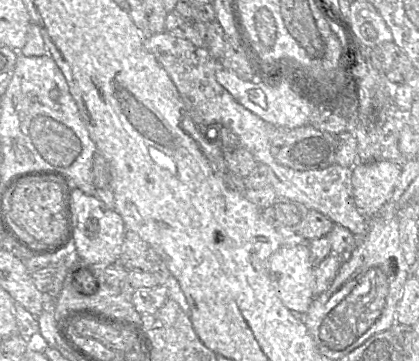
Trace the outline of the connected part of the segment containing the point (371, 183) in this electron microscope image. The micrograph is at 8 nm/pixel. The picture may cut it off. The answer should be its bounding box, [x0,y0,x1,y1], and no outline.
[352,160,403,219]

